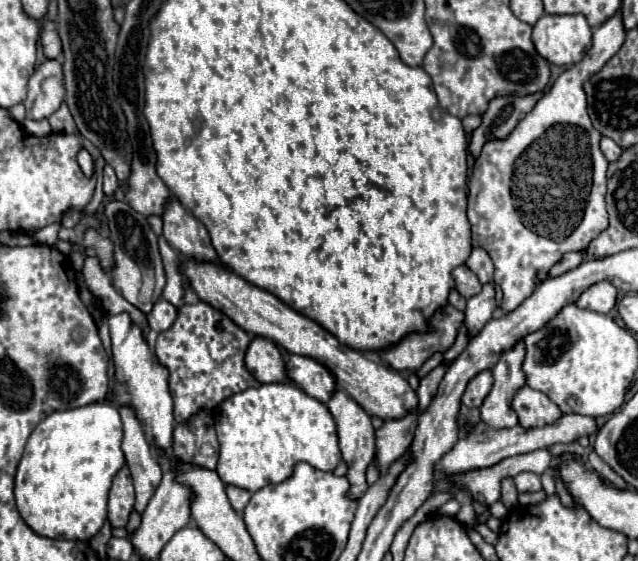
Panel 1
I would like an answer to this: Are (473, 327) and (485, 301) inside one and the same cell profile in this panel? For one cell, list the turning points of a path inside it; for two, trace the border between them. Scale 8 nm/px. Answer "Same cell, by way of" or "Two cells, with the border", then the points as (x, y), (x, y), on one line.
Same cell, by way of (475, 313)

